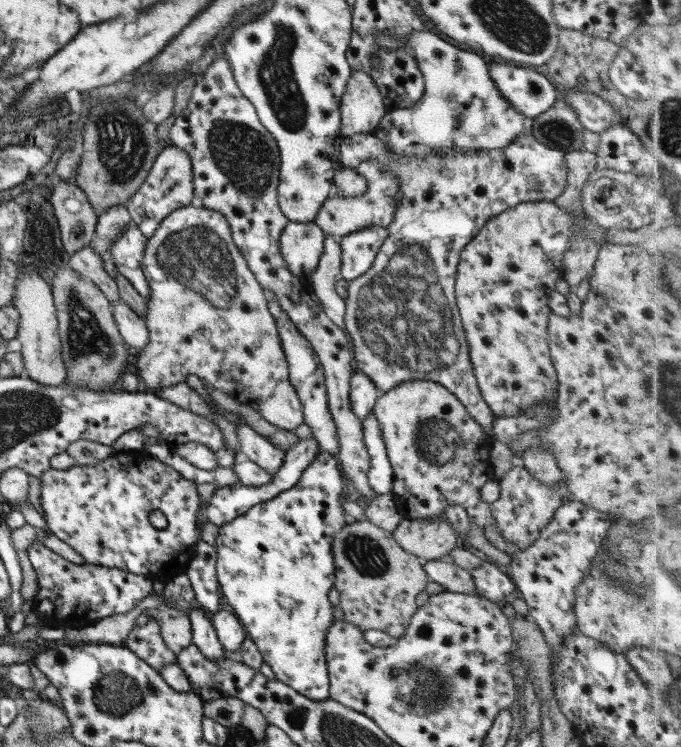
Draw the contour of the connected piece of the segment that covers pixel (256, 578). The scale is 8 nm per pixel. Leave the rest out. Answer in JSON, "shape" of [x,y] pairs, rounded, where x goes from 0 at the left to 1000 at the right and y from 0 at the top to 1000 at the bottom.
{"shape":[[[479,602],[465,605],[438,647],[404,667],[370,677],[361,688],[322,705],[317,719],[317,770],[323,794],[342,814],[342,821],[396,890],[407,910],[463,938],[483,933],[483,905],[479,892],[479,849],[490,833],[482,793],[492,784],[492,756],[488,743],[490,718],[515,695],[502,676],[502,653],[510,649],[495,610]]]}

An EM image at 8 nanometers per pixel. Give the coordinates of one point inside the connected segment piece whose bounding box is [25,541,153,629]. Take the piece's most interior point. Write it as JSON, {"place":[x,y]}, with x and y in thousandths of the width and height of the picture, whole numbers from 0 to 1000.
{"place":[101,797]}

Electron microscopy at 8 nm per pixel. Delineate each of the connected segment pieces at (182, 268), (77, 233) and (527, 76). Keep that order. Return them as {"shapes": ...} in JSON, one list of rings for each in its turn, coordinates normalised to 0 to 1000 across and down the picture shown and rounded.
{"shapes":[[[[280,273],[247,286],[235,297],[229,312],[214,321],[209,361],[211,363],[211,368],[214,368],[214,373],[217,373],[217,382],[220,382],[220,399],[214,400],[217,415],[211,420],[211,430],[217,435],[217,463],[209,471],[195,471],[194,494],[198,494],[200,503],[206,505],[206,509],[211,510],[223,525],[232,525],[235,518],[273,510],[276,502],[288,502],[300,507],[313,519],[322,521],[330,529],[347,534],[352,541],[369,544],[376,552],[385,556],[388,562],[392,562],[396,568],[411,574],[432,578],[441,568],[448,566],[443,538],[441,538],[435,527],[435,521],[424,511],[423,482],[420,482],[420,474],[414,469],[414,458],[411,458],[402,424],[394,412],[394,394],[379,375],[376,375],[357,340],[352,340],[351,331],[347,329],[341,319],[339,307],[329,286],[300,277],[289,278]]],[[[88,241],[75,270],[97,337],[104,341],[132,328],[141,313],[142,286],[125,257],[112,245]]],[[[717,84],[720,104],[725,106],[730,120],[743,135],[772,157],[784,158],[814,142],[819,133],[819,120],[815,112],[800,100],[799,94],[783,90],[752,88],[744,84]]]]}

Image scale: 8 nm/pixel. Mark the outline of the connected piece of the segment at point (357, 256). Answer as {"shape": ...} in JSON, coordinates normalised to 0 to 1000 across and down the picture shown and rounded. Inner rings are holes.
{"shape":[[[546,303],[536,308],[517,311],[496,319],[502,333],[501,368],[505,375],[518,376],[543,361],[552,340],[564,321],[570,319],[570,308]]]}

